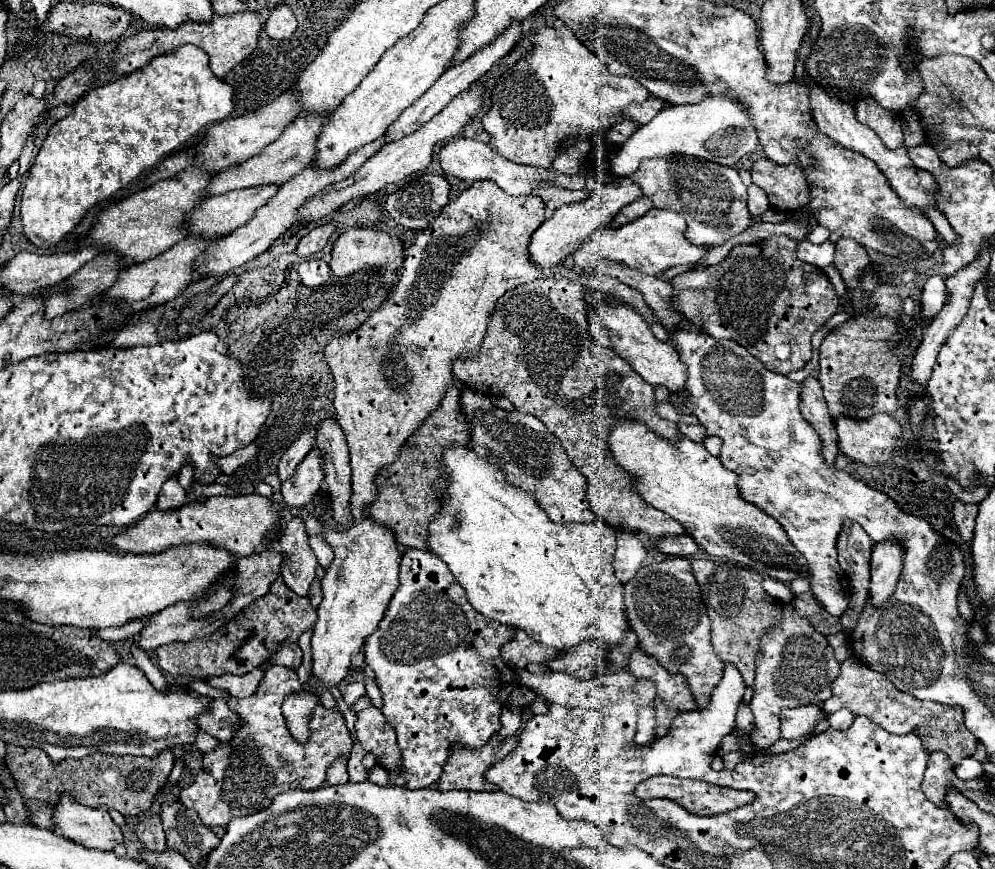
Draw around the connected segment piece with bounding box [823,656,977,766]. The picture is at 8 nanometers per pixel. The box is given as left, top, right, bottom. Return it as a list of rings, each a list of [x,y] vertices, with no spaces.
[[[855,656],[841,662],[841,674],[835,680],[833,696],[827,698],[827,702],[823,702],[823,708],[827,714],[833,714],[841,708],[847,708],[857,716],[863,714],[891,734],[915,732],[923,740],[923,750],[945,752],[953,766],[957,766],[963,758],[973,756],[977,746],[977,738],[963,724],[963,710],[959,710],[959,706],[945,706],[937,702],[923,702],[911,698],[911,694],[899,692],[891,682],[887,682],[883,674],[867,668]]]

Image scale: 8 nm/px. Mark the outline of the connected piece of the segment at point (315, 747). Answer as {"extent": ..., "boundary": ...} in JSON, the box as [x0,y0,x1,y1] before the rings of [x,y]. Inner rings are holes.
{"extent":[179,666,353,828],"boundary":[[[271,666],[253,696],[227,700],[229,708],[243,718],[239,738],[203,754],[203,768],[195,782],[179,794],[179,802],[183,802],[185,808],[195,810],[207,828],[227,828],[235,816],[249,816],[265,810],[281,792],[297,788],[317,790],[325,782],[329,764],[337,756],[349,756],[353,742],[345,718],[341,712],[327,710],[321,704],[311,720],[311,742],[307,742],[307,746],[291,742],[291,734],[287,734],[287,726],[283,726],[283,714],[279,714],[283,698],[291,694],[291,690],[299,690],[297,672],[287,670],[285,666]]]}

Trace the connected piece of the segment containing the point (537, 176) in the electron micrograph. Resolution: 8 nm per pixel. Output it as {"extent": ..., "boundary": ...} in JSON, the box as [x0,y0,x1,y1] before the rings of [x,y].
{"extent":[439,138,585,194],"boundary":[[[455,138],[447,142],[441,152],[439,152],[439,164],[445,170],[445,174],[461,178],[465,182],[475,182],[475,180],[493,180],[499,188],[503,188],[507,194],[535,194],[535,188],[541,182],[553,182],[557,186],[569,188],[569,190],[583,190],[585,188],[585,176],[565,176],[557,174],[551,168],[529,168],[529,166],[519,166],[495,150],[491,150],[485,142],[473,140],[473,138]]]}

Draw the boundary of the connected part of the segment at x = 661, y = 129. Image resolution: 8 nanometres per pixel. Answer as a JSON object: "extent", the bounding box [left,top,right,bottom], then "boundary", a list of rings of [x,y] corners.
{"extent":[611,94,759,178],"boundary":[[[711,94],[697,104],[665,106],[647,126],[641,126],[613,156],[611,178],[623,178],[635,172],[641,160],[661,156],[667,158],[673,154],[687,154],[723,166],[735,166],[745,154],[751,154],[757,148],[759,138],[747,108],[737,98],[725,94]]]}

